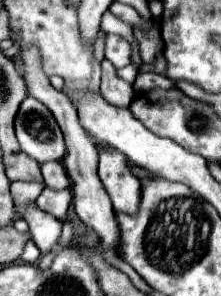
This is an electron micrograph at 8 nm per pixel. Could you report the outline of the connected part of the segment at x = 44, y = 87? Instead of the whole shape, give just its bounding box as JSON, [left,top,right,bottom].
[20,45,120,251]

